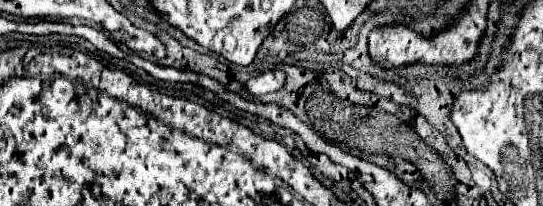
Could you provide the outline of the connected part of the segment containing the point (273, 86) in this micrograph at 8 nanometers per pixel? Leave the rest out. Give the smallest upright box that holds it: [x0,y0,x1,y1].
[243,71,285,95]

